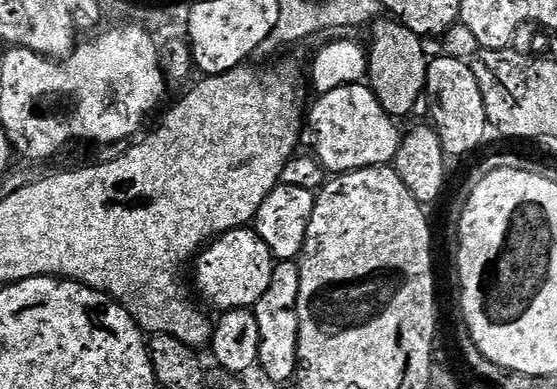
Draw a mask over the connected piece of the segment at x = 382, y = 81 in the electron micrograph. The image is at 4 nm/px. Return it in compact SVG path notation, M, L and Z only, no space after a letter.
M381 18L372 25L373 41L367 44L367 83L383 110L394 118L412 117L415 98L425 92L430 57L424 54L424 42L411 29L393 18Z

